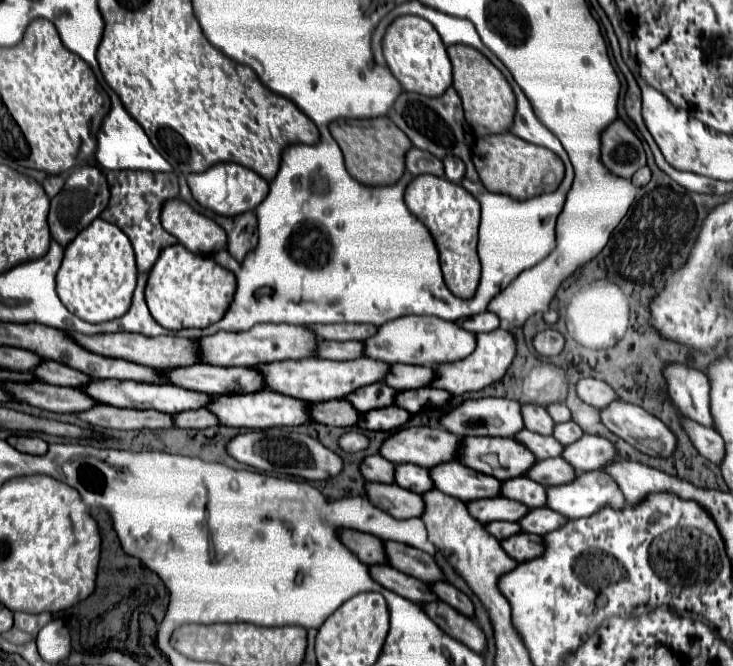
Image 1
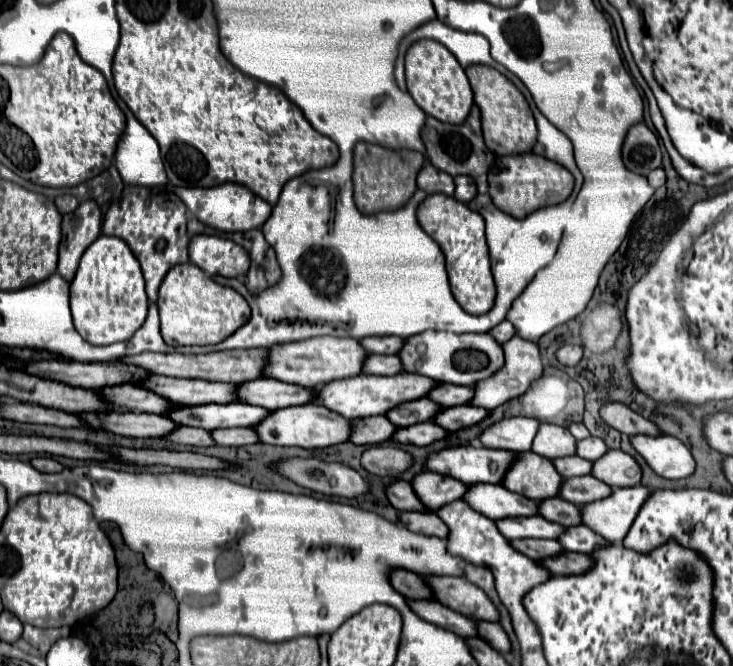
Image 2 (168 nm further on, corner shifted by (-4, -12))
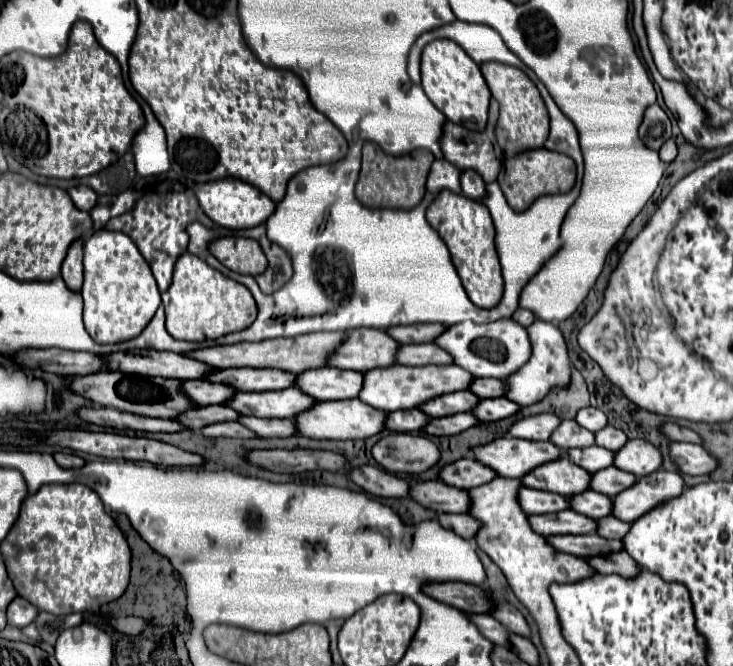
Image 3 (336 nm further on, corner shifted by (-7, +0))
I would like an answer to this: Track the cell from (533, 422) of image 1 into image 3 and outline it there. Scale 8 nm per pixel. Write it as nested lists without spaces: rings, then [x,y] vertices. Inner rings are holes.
[[[562,420],[560,426],[552,432],[550,442],[562,450],[586,448],[586,446],[594,444],[594,434],[588,432],[586,428],[578,426],[574,420]]]

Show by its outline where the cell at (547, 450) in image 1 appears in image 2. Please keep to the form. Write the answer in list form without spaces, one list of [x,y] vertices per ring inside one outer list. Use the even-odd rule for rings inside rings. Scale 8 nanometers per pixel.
[[[565,456],[561,460],[553,460],[557,472],[561,472],[563,478],[573,478],[573,476],[587,476],[593,470],[593,462],[581,458],[581,456]]]

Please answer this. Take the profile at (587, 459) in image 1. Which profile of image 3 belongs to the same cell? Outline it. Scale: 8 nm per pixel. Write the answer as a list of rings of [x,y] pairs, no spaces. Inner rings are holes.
[[[628,440],[628,444],[624,444],[624,448],[616,452],[616,460],[614,460],[616,468],[630,472],[638,478],[656,472],[660,464],[662,464],[662,456],[658,448],[654,448],[646,440]]]

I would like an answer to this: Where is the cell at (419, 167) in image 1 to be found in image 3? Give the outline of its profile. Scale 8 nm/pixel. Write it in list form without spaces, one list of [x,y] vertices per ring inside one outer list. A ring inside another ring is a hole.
[[[444,158],[434,160],[430,174],[428,174],[426,188],[432,194],[438,194],[444,188],[458,194],[460,192],[460,170],[454,164],[448,164],[448,160]]]

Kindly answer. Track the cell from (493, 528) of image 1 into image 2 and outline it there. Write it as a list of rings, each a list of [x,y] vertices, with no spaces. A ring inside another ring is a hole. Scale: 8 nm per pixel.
[[[529,538],[529,540],[513,540],[511,544],[513,544],[513,548],[517,548],[519,552],[523,552],[525,556],[529,556],[537,562],[565,552],[561,542],[557,542],[557,540],[533,540],[533,538]]]

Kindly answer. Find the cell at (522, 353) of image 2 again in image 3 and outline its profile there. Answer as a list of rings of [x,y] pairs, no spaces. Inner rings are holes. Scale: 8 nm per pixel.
[[[540,320],[530,324],[526,330],[528,330],[528,336],[532,338],[532,356],[530,356],[528,364],[524,364],[524,368],[520,368],[520,372],[514,372],[512,376],[508,376],[508,380],[506,380],[508,392],[504,392],[504,398],[516,402],[518,406],[534,404],[534,402],[542,400],[550,392],[550,388],[566,386],[570,382],[568,350],[566,350],[560,330],[554,324],[540,322]]]

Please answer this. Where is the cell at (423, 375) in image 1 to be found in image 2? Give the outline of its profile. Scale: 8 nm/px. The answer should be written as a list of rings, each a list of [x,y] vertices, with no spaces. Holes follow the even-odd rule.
[[[441,384],[441,388],[435,388],[429,398],[445,408],[459,406],[459,404],[469,404],[475,394],[475,388],[469,386],[457,386],[457,384]]]

